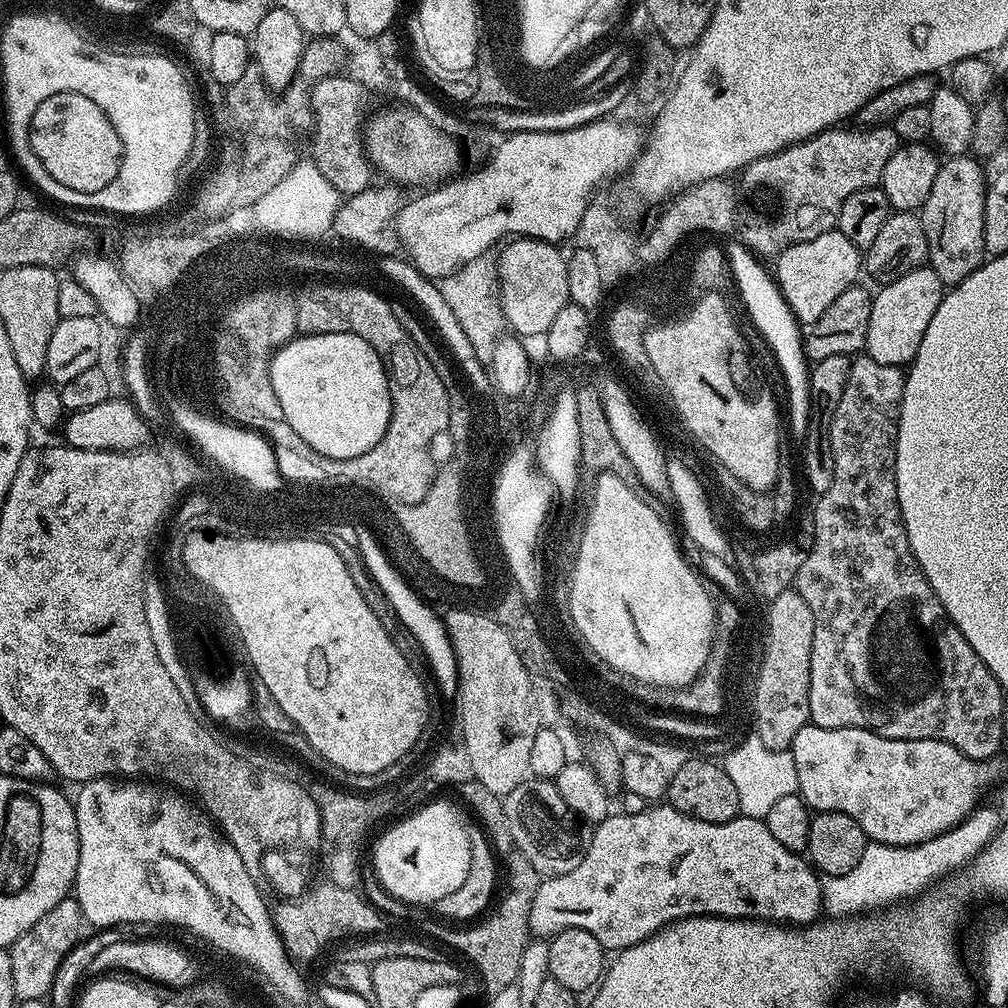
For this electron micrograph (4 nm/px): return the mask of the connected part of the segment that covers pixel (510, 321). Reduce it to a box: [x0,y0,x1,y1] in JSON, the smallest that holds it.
[494,238,570,337]

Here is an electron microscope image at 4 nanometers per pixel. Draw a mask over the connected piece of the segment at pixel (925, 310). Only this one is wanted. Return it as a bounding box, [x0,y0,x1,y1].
[867,266,946,366]

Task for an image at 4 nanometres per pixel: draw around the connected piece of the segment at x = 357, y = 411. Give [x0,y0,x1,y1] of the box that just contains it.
[269,332,392,460]

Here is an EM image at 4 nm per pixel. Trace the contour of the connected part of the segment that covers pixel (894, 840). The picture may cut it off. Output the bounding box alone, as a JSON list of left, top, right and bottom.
[790,722,1001,846]

